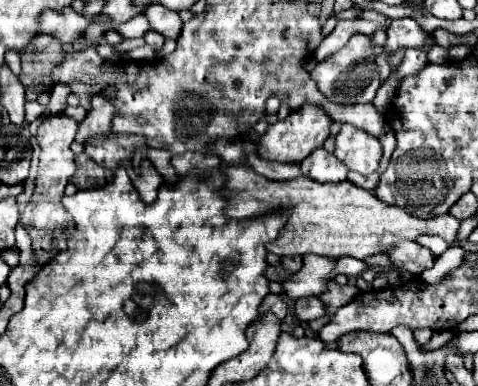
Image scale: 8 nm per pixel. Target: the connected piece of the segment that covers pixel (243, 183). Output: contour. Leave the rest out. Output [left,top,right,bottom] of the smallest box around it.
[224,165,462,259]

